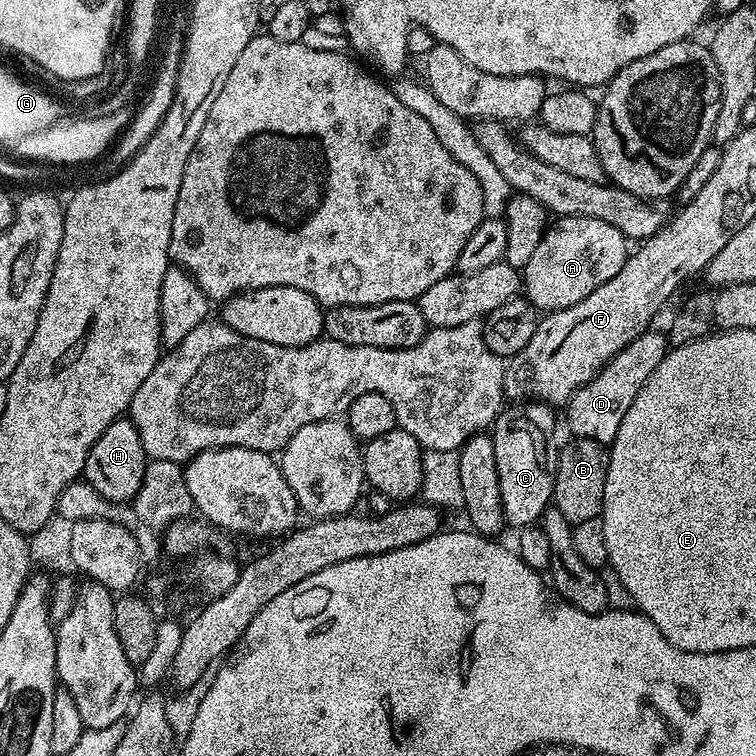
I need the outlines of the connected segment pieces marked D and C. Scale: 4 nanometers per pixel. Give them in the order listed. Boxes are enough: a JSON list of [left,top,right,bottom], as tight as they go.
[[566,330,670,445],[490,402,558,530]]

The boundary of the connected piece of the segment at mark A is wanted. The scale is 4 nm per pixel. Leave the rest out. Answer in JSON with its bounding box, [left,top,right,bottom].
[522,216,629,314]

